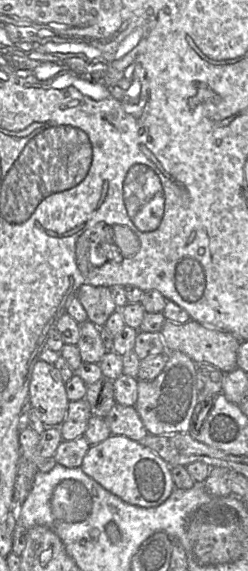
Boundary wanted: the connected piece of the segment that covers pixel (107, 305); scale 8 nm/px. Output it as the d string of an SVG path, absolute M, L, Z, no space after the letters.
M83 284L76 296L87 312L88 320L97 327L103 327L110 315L117 310L111 290L107 286Z

